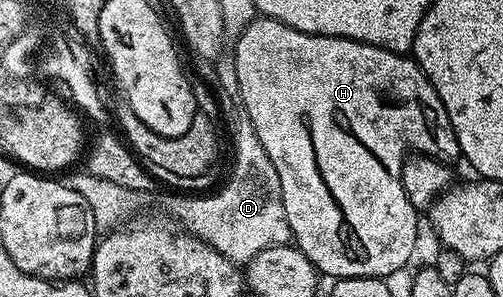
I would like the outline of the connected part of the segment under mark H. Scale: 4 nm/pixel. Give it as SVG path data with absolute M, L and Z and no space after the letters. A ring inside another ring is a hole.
M264 16L254 17L254 22L249 22L241 30L241 35L237 38L237 47L233 50L231 61L235 72L237 73L235 85L237 85L236 93L243 100L243 104L247 108L247 116L251 116L251 124L255 128L255 136L259 136L259 144L263 144L263 148L267 152L267 156L271 156L271 164L275 164L275 172L279 172L279 180L281 181L281 191L283 192L283 208L287 216L287 224L289 225L289 233L292 241L295 243L297 249L303 251L309 259L312 260L314 266L322 275L330 274L330 279L336 280L339 278L383 278L388 279L389 274L393 274L396 270L401 270L409 262L409 257L413 254L413 249L417 246L417 218L419 212L409 202L409 197L405 195L405 189L401 183L401 167L405 165L407 151L405 149L410 146L410 151L416 152L421 156L428 156L438 160L450 160L449 158L457 158L459 151L457 148L457 137L449 123L447 112L443 108L443 100L439 100L439 96L435 92L435 88L429 82L429 77L421 71L421 65L412 57L405 54L396 54L394 50L384 50L381 46L373 46L369 42L356 42L354 38L336 38L330 34L308 34L302 30L287 25L285 22L279 21L277 18L266 18Z

